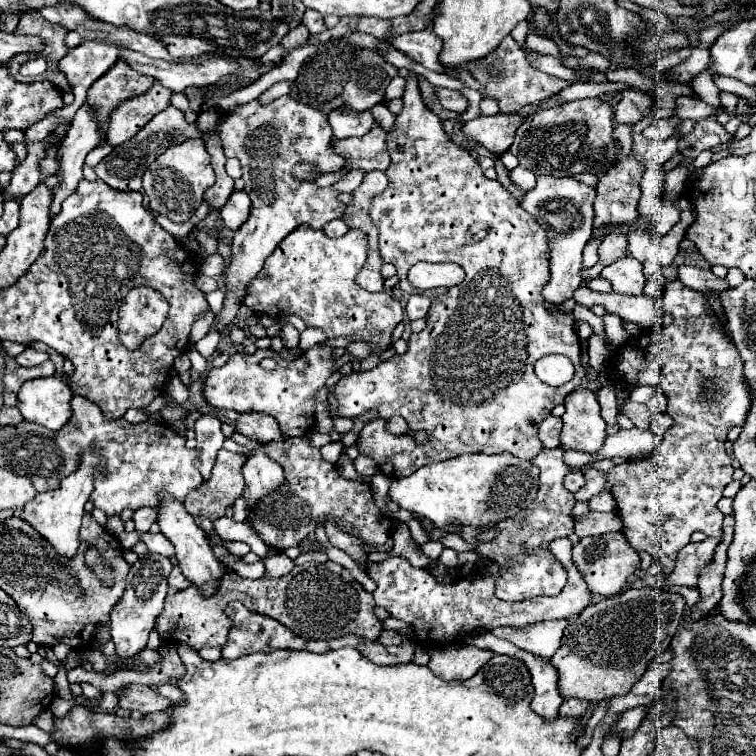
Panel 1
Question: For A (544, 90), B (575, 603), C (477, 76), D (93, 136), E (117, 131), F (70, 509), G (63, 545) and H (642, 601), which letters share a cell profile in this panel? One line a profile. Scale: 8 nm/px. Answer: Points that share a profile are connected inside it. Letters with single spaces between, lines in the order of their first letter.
A C
B
D
E
F G
H

